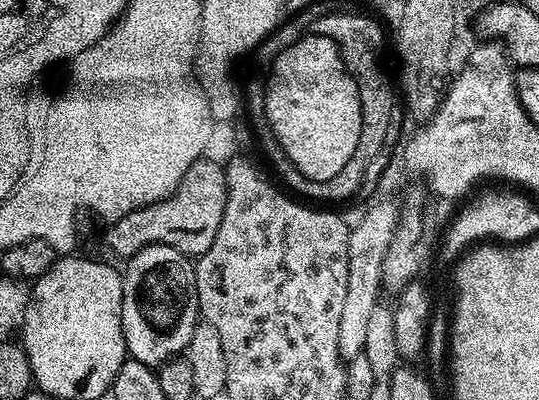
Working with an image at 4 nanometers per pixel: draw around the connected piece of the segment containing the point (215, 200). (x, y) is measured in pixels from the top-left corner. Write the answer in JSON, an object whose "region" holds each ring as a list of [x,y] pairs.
{"region":[[[200,160],[185,172],[181,184],[167,198],[114,219],[107,230],[107,246],[130,260],[146,246],[168,246],[188,256],[204,254],[217,236],[227,199],[227,175],[222,165]]]}

